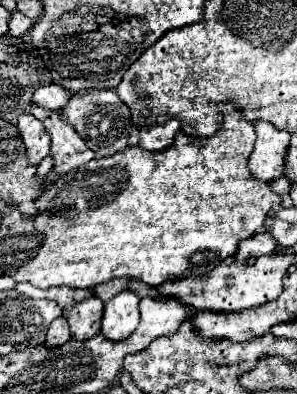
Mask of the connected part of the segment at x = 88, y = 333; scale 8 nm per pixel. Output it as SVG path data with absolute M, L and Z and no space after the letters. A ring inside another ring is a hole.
M91 296L69 310L63 310L63 316L69 320L71 336L75 340L89 340L101 332L103 302L97 296Z

